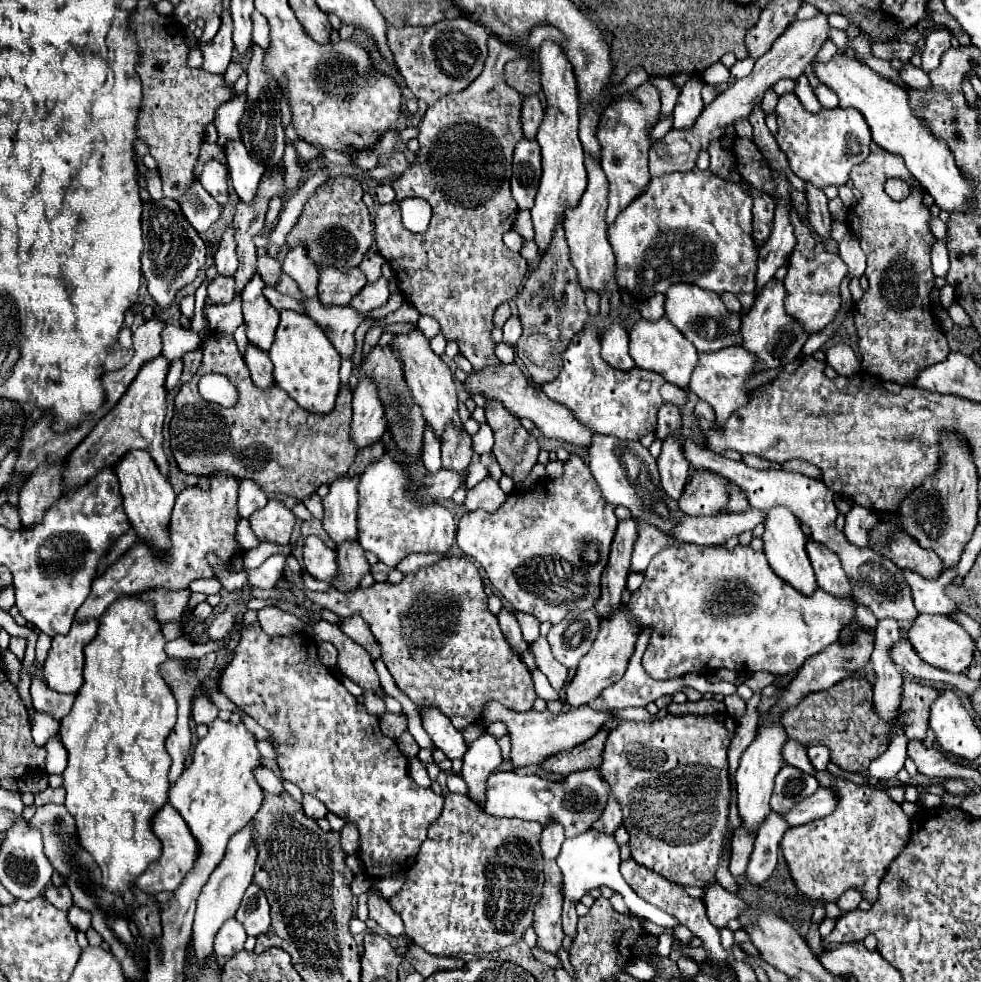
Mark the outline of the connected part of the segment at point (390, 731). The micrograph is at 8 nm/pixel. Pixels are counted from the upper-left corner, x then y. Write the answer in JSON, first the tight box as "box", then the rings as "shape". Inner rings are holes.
{"box":[379,713,407,739],"shape":[[[385,713],[379,721],[381,721],[381,731],[383,731],[387,737],[391,737],[391,739],[397,739],[397,737],[407,729],[405,717],[397,717],[397,715]]]}

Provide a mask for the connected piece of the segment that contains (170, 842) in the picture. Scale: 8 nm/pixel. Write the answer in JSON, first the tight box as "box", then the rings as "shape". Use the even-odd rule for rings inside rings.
{"box":[137,805,199,895],"shape":[[[165,805],[153,817],[153,833],[161,839],[163,853],[161,853],[159,861],[151,863],[149,869],[137,879],[137,887],[151,895],[161,893],[161,891],[175,891],[181,885],[181,881],[185,879],[185,875],[193,869],[195,859],[199,857],[199,845],[195,841],[195,837],[189,833],[189,827],[185,825],[183,817],[177,813],[177,809],[173,809],[173,805]]]}

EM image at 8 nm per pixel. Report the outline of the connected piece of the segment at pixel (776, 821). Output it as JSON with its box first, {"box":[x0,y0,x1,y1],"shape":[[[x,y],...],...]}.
{"box":[747,813,789,885],"shape":[[[771,813],[769,819],[761,823],[761,829],[757,831],[757,839],[755,839],[755,849],[751,853],[747,867],[747,877],[751,883],[761,885],[773,875],[777,867],[779,841],[787,829],[789,829],[787,821],[783,821],[783,817],[777,813]]]}

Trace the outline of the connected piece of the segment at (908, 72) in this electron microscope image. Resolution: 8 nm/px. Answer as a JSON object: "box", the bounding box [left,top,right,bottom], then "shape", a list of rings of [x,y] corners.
{"box":[901,63,929,89],"shape":[[[905,63],[901,69],[901,77],[905,83],[909,83],[913,89],[927,89],[929,87],[929,75],[923,69],[913,67],[911,63]]]}

